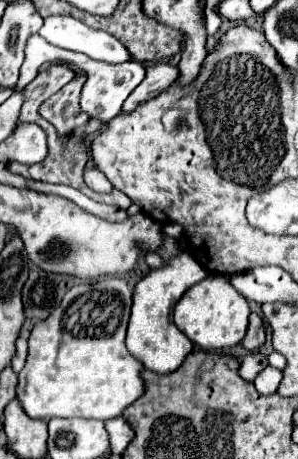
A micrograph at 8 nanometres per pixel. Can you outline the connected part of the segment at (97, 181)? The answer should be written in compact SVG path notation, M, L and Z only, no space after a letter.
M96 168L86 170L84 182L88 182L88 186L92 186L94 192L100 192L100 194L108 194L108 192L110 192L110 182L108 182L108 178L106 178L100 170L96 170Z

